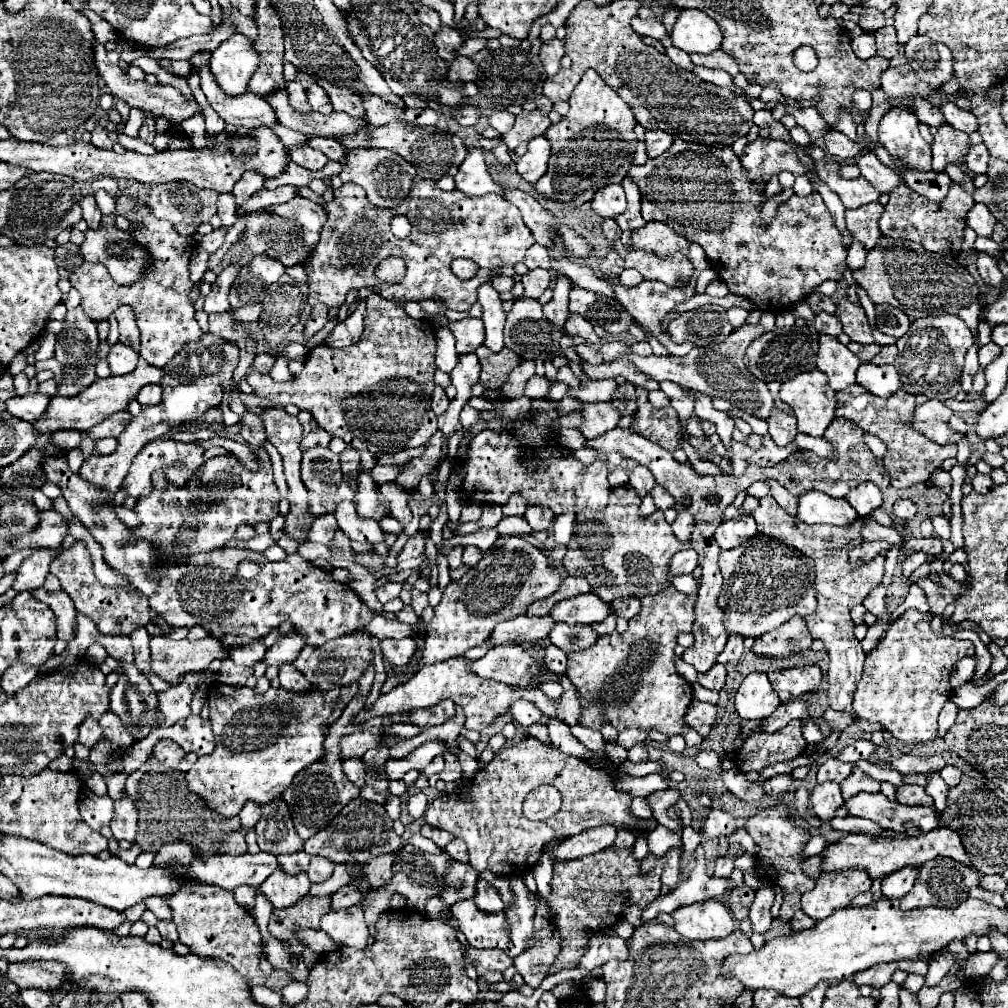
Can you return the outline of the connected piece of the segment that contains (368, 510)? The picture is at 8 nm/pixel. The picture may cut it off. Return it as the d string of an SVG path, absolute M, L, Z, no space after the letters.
M369 473L359 475L357 481L359 481L359 493L355 495L355 507L357 507L359 515L367 515L367 517L379 521L381 517L387 515L387 511L375 497L375 489L377 489L375 481L371 479Z

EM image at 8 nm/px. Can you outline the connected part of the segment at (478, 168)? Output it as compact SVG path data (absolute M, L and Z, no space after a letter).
M466 146L469 153L455 175L455 187L465 195L502 195L502 188L487 173L483 151Z

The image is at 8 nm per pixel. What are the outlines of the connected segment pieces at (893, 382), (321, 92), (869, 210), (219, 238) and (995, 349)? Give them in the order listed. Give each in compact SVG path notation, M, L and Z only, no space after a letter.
M861 363L857 371L857 383L881 399L889 399L895 391L903 389L899 373L893 365Z
M317 83L309 85L307 87L307 99L309 99L309 105L315 113L321 113L321 115L331 115L333 113L333 107L331 107L331 101L325 93L325 89Z
M873 201L857 209L845 209L847 231L851 233L853 241L859 241L865 247L865 251L871 251L881 237L881 229L877 223L883 211L885 207L879 201Z
M219 227L219 229L211 231L209 235L205 235L205 237L203 237L201 247L203 247L205 251L209 251L209 253L215 253L215 251L225 243L225 233L227 233L227 229L225 229L225 227Z
M995 343L983 345L983 347L979 349L979 363L981 363L981 365L987 365L995 355L999 355L999 351L1001 351L1001 347L995 345Z

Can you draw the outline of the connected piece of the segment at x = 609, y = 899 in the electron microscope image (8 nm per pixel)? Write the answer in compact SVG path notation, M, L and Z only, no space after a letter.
M605 849L571 861L555 861L549 903L551 903L551 919L559 927L559 933L563 937L563 945L561 945L563 949L555 959L551 973L575 967L583 955L583 951L579 949L583 949L589 941L589 931L615 925L621 915L623 903L627 899L631 899L639 907L645 907L655 897L659 897L659 887L661 887L659 877L663 865L665 863L659 857L651 873L641 875L641 865L633 857L631 849Z

